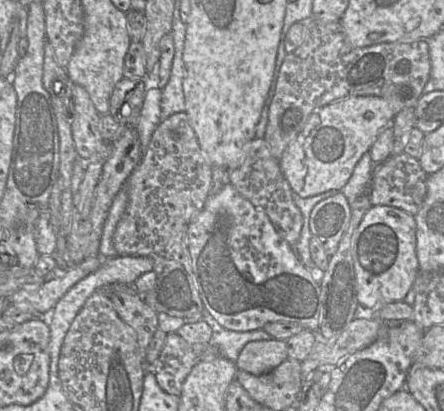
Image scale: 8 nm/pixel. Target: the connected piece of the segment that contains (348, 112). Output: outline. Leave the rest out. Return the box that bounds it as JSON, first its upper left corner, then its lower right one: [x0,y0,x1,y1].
[279,96,396,198]

